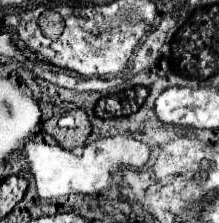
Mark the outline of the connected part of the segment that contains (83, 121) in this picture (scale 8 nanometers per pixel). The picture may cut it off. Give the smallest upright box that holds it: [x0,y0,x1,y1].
[44,109,92,147]

